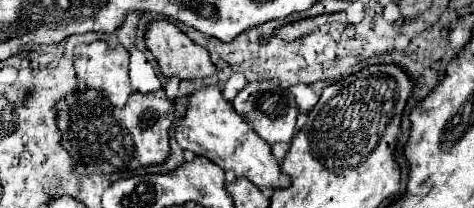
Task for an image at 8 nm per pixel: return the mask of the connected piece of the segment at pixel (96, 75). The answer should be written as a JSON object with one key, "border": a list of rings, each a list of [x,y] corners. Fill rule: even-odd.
{"border":[[[94,41],[88,45],[78,45],[74,49],[76,75],[86,83],[88,89],[96,89],[96,91],[104,93],[116,107],[126,105],[126,101],[132,93],[130,79],[128,79],[128,59],[130,59],[130,53],[120,43],[110,45],[108,41]]]}

